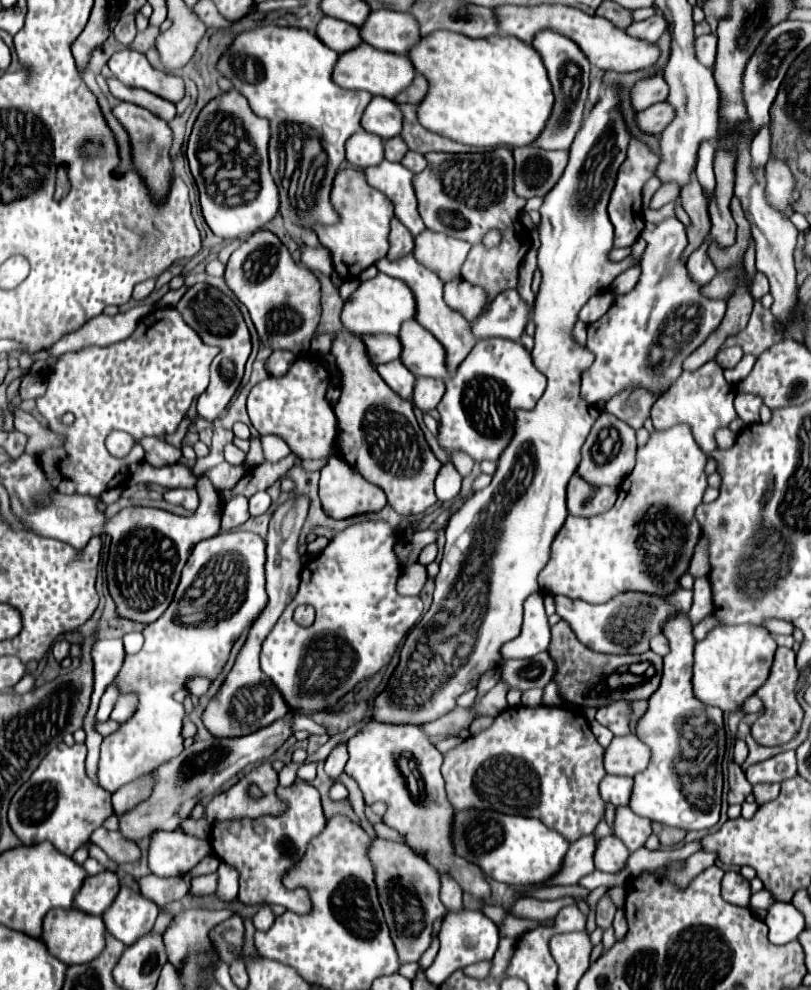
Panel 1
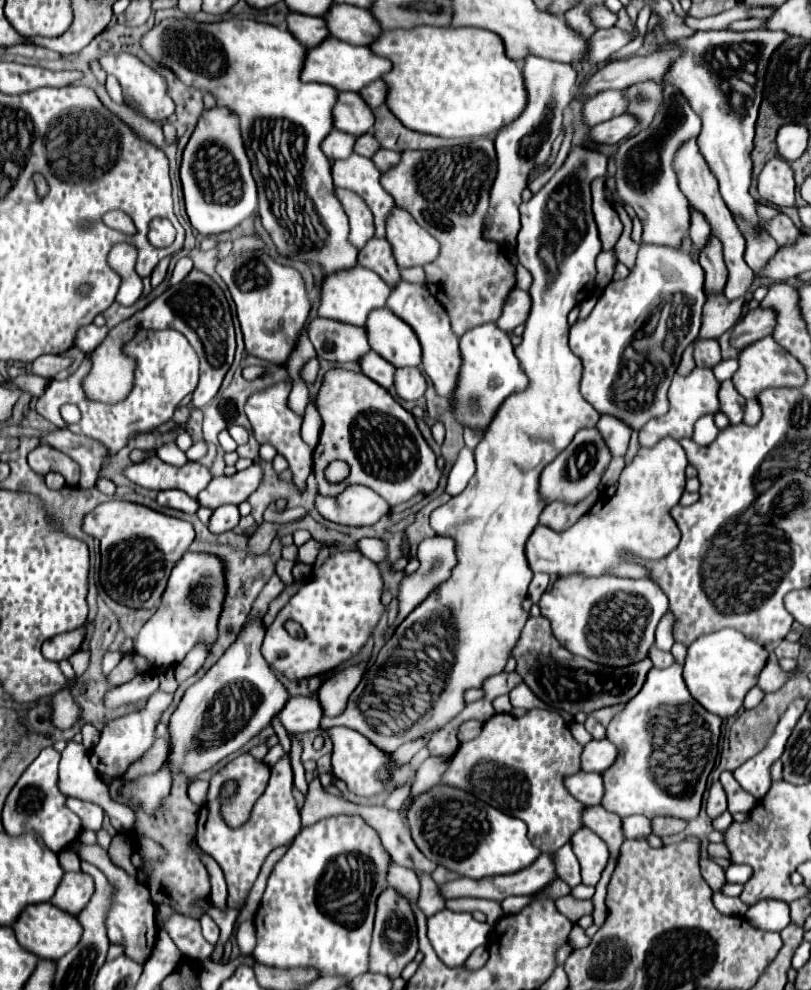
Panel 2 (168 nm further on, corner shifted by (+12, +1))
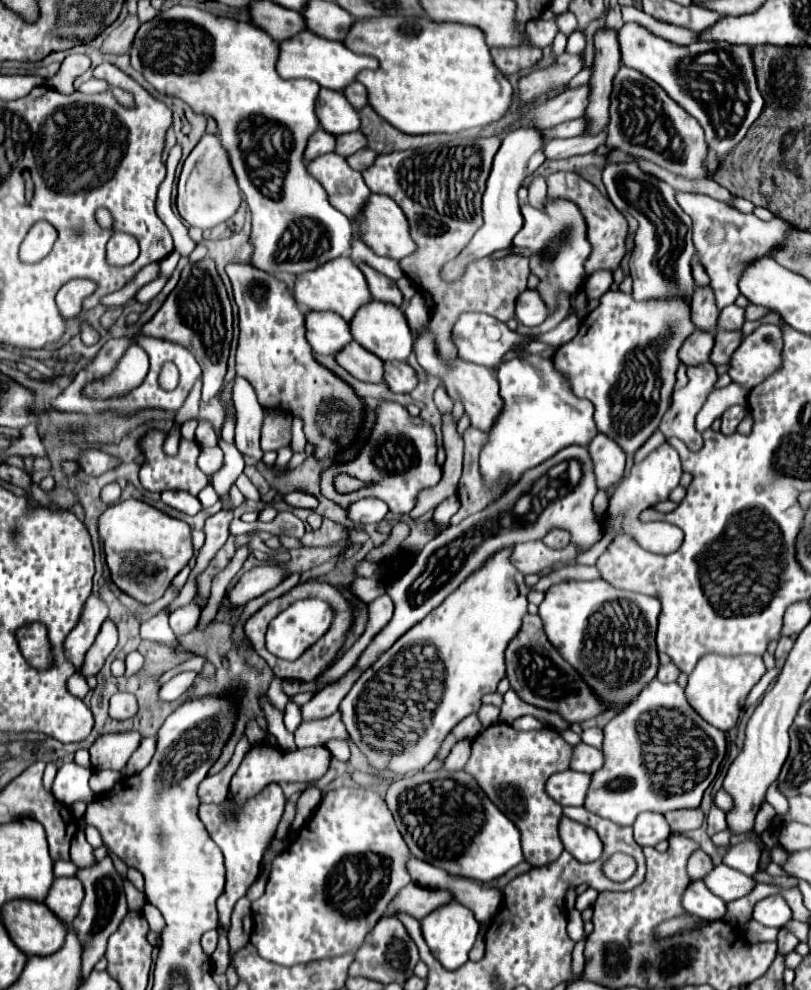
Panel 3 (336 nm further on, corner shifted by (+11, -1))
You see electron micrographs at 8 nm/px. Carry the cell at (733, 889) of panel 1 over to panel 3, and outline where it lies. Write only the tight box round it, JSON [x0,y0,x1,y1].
[688,850,712,880]

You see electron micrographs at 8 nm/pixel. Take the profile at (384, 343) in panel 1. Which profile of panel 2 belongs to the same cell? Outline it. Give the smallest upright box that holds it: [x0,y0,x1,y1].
[307,318,371,362]

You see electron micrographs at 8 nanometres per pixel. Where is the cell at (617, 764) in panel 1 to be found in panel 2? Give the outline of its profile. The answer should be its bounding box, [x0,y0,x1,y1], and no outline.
[581,740,617,772]

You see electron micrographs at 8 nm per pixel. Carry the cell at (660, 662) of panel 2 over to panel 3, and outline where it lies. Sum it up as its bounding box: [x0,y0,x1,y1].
[656,662,680,682]

